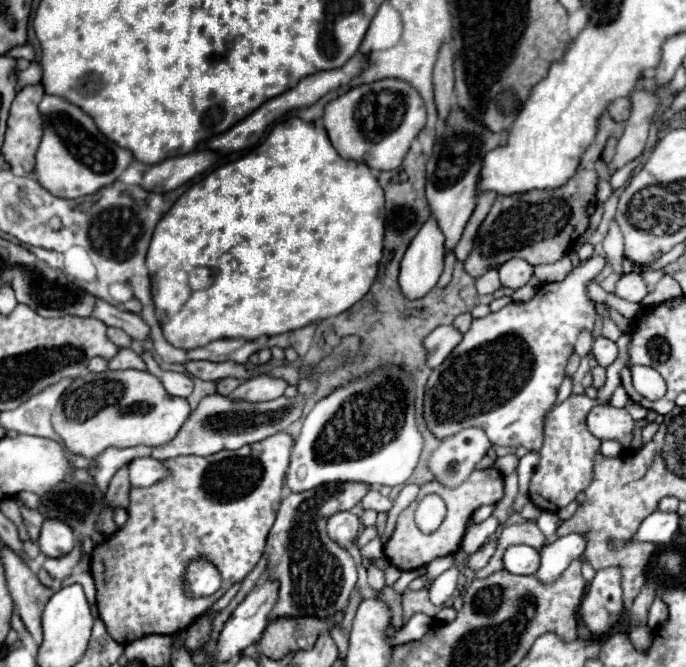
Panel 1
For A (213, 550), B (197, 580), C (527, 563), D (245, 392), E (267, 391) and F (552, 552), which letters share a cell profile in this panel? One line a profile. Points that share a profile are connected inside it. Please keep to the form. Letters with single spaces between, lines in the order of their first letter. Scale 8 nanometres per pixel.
A
B
C
D E
F

